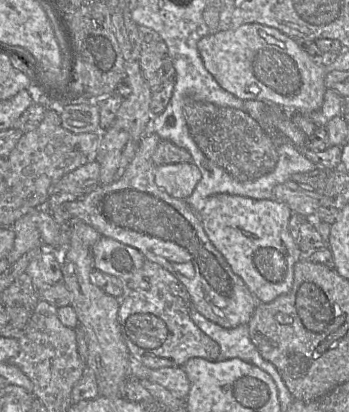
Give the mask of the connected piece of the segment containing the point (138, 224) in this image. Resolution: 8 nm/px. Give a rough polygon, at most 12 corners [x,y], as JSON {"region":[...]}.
{"region":[[148,126],[70,219],[136,248],[224,328],[258,301],[185,200],[155,183]]}

